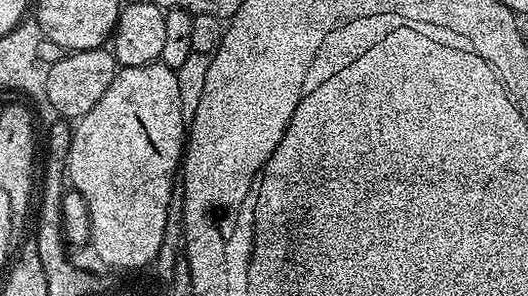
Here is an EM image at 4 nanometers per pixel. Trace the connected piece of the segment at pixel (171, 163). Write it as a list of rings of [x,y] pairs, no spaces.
[[[148,63],[138,67],[121,67],[117,76],[107,85],[107,93],[95,101],[95,109],[91,109],[83,118],[76,120],[73,127],[73,139],[69,142],[69,158],[67,160],[67,179],[73,182],[75,190],[81,194],[85,207],[89,210],[89,231],[93,234],[93,251],[109,267],[145,267],[156,260],[160,249],[167,242],[165,226],[169,223],[169,198],[175,195],[175,180],[179,175],[179,168],[183,163],[183,152],[187,142],[187,125],[183,121],[181,112],[181,98],[179,97],[179,81],[177,72],[164,63]]]

